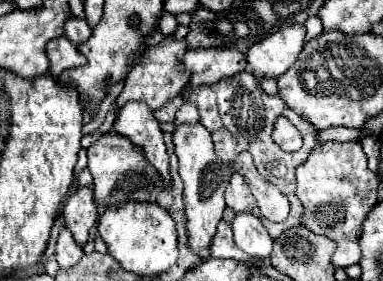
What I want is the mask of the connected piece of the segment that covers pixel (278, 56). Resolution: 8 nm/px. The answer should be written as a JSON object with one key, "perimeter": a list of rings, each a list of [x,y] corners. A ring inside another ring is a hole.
{"perimeter":[[[290,25],[282,27],[282,31],[276,31],[274,35],[254,43],[246,55],[248,59],[248,71],[256,79],[260,77],[280,77],[288,71],[288,67],[296,61],[304,47],[304,25]]]}

